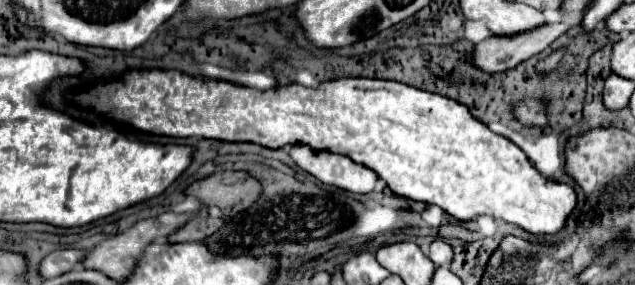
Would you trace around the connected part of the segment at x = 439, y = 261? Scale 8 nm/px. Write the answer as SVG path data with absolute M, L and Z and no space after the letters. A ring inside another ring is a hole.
M434 240L432 244L430 244L430 254L428 254L428 258L436 264L436 266L448 266L450 262L452 262L452 248L450 248L450 244L446 244L444 240Z

